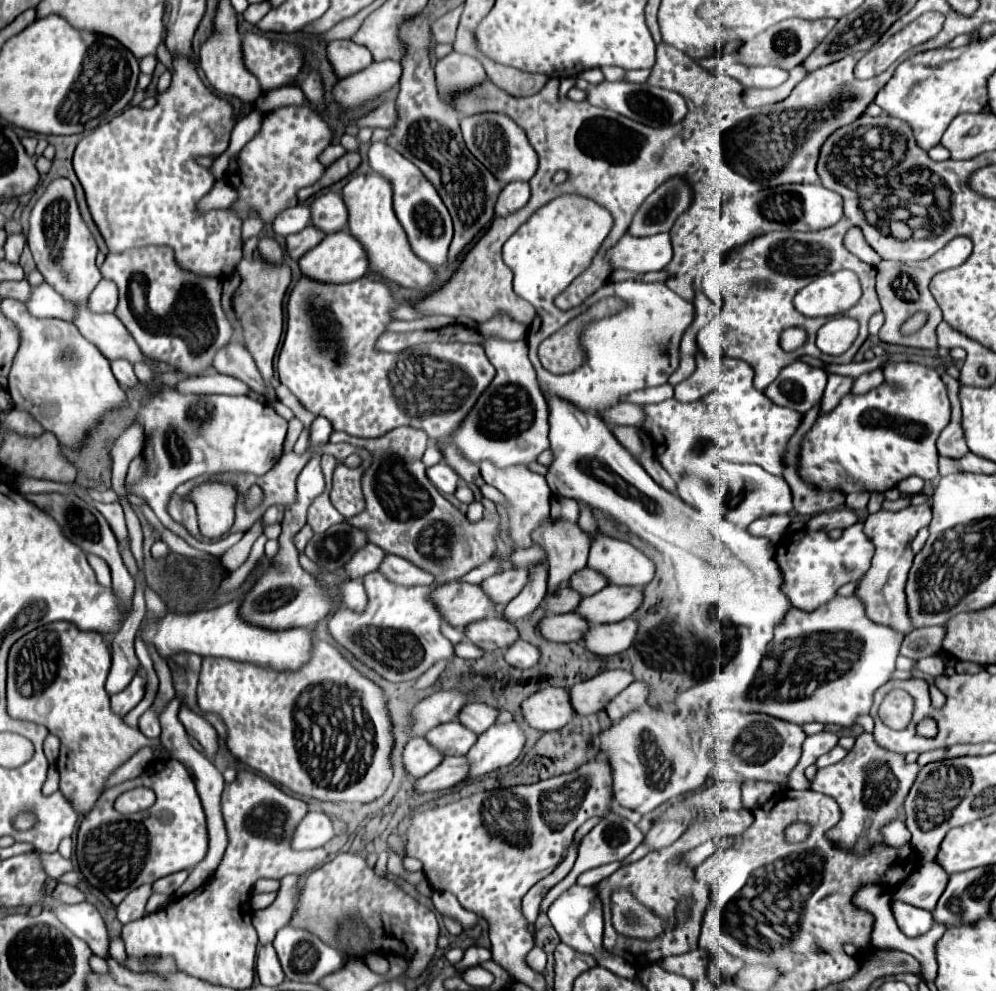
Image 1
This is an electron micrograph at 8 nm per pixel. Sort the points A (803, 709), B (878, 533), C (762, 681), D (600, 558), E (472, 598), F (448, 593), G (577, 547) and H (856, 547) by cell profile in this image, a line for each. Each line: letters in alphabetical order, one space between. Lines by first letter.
A C
B
D
E F
G
H

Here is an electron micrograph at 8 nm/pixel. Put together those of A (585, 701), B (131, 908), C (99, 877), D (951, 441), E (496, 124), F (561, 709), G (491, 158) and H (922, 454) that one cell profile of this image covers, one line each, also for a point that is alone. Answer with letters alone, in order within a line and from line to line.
A
B
C
D
E G
F
H

